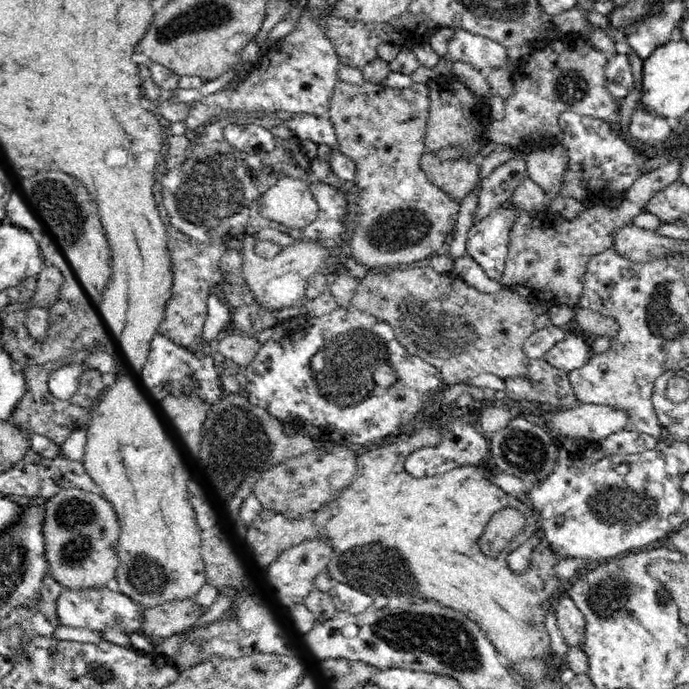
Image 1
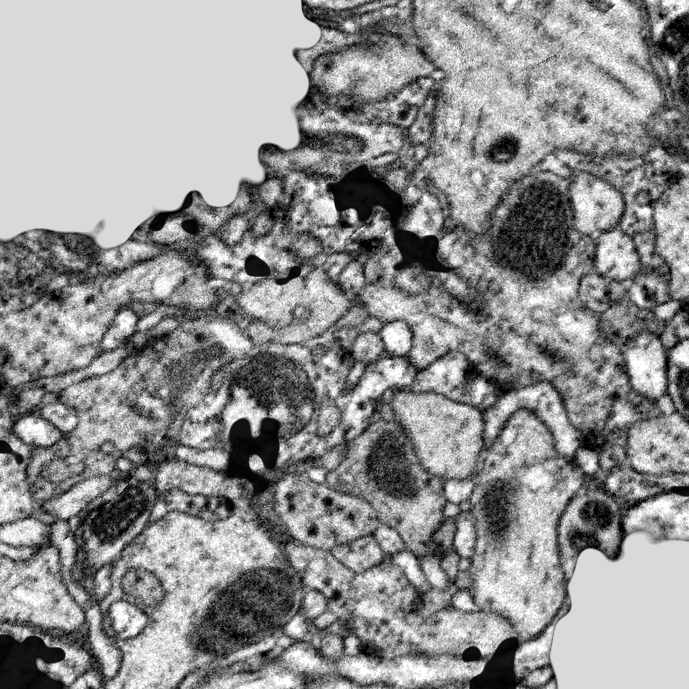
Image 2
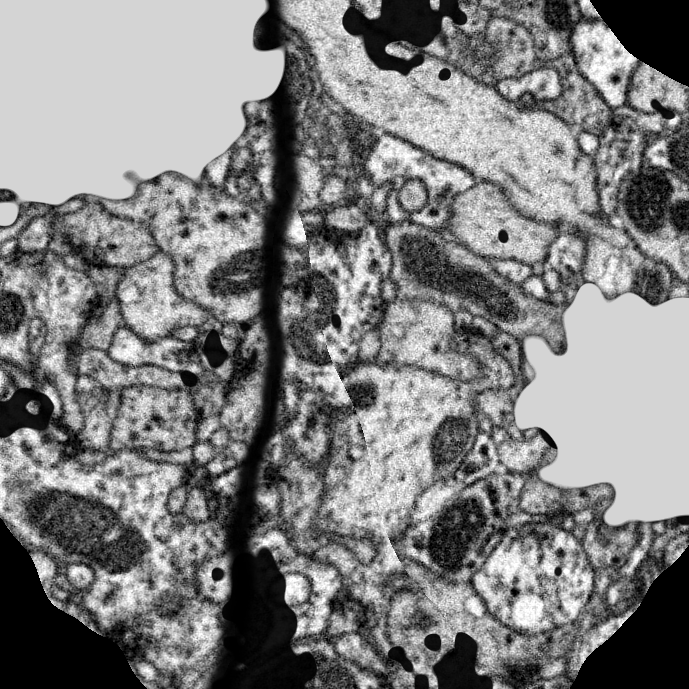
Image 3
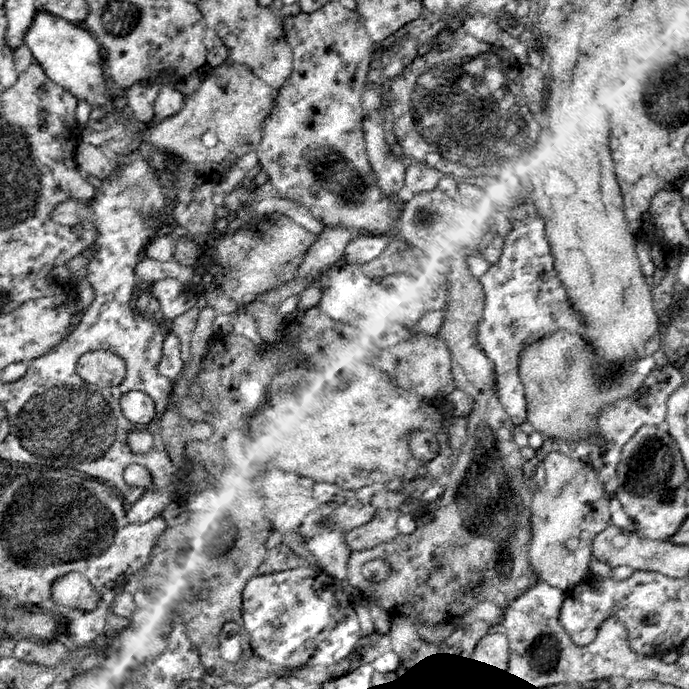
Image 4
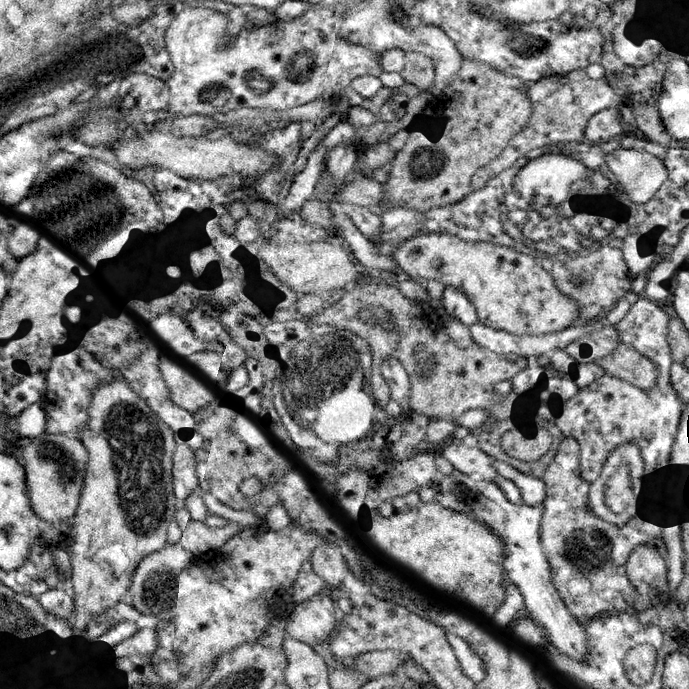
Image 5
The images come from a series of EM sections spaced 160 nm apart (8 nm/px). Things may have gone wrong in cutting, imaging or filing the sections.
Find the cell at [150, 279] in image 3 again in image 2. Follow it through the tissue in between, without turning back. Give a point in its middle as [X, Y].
[176, 231]

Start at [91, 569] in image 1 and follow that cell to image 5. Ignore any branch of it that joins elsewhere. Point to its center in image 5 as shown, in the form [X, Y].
[54, 465]

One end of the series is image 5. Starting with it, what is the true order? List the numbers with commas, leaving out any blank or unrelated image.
5, 2, 1, 3, 4

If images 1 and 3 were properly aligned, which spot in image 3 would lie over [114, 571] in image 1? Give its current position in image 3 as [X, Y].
[663, 252]

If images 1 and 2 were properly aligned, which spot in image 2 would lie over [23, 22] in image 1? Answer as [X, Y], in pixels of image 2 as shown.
[530, 29]

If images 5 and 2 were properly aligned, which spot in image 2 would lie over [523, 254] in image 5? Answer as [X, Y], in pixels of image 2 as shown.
[58, 298]

